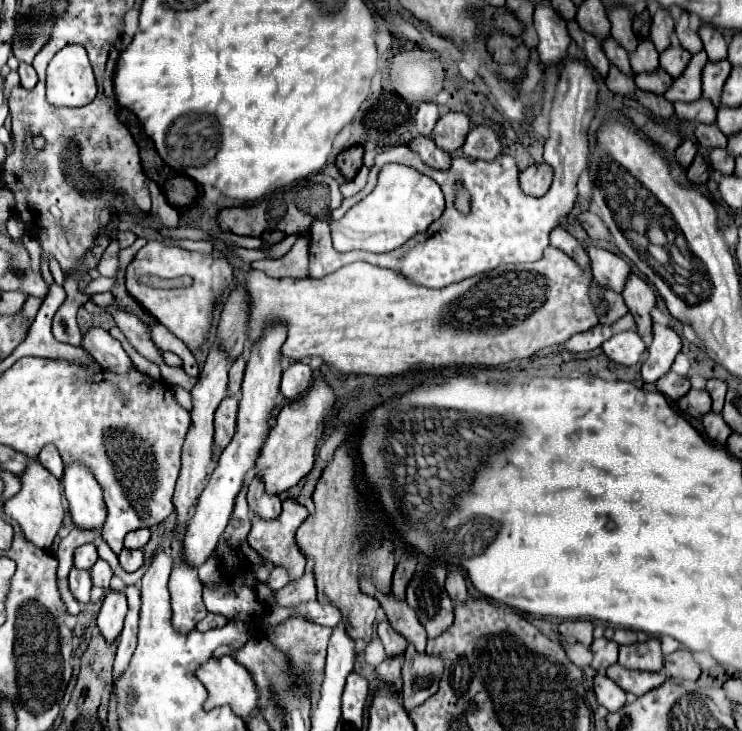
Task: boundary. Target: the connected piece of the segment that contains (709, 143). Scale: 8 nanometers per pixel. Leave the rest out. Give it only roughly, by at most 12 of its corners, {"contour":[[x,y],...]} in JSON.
{"contour":[[698,124],[696,140],[704,148],[726,148],[716,124]]}

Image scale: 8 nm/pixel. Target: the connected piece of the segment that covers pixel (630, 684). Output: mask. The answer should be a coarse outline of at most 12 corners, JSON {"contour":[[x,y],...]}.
{"contour":[[610,666],[606,676],[634,696],[658,688],[666,680],[660,672],[644,674]]}

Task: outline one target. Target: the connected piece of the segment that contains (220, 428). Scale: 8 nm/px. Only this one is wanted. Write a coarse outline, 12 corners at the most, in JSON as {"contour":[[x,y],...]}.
{"contour":[[238,398],[214,414],[214,446],[226,448],[236,430]]}

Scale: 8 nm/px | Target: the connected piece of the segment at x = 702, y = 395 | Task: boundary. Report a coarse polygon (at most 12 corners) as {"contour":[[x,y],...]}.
{"contour":[[690,390],[678,408],[700,418],[710,412],[712,398],[706,390]]}

